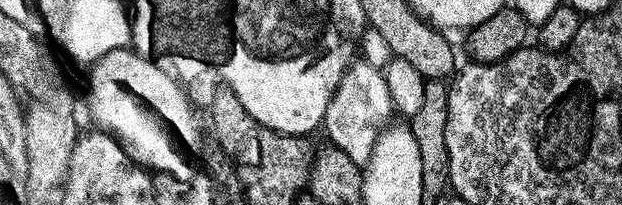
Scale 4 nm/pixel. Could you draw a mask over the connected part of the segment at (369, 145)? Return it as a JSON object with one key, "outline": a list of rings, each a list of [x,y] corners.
{"outline":[[[364,60],[356,61],[341,80],[341,87],[325,115],[323,128],[329,131],[332,147],[347,154],[358,166],[368,165],[382,139],[381,127],[393,116],[393,96],[390,81],[377,68]]]}

